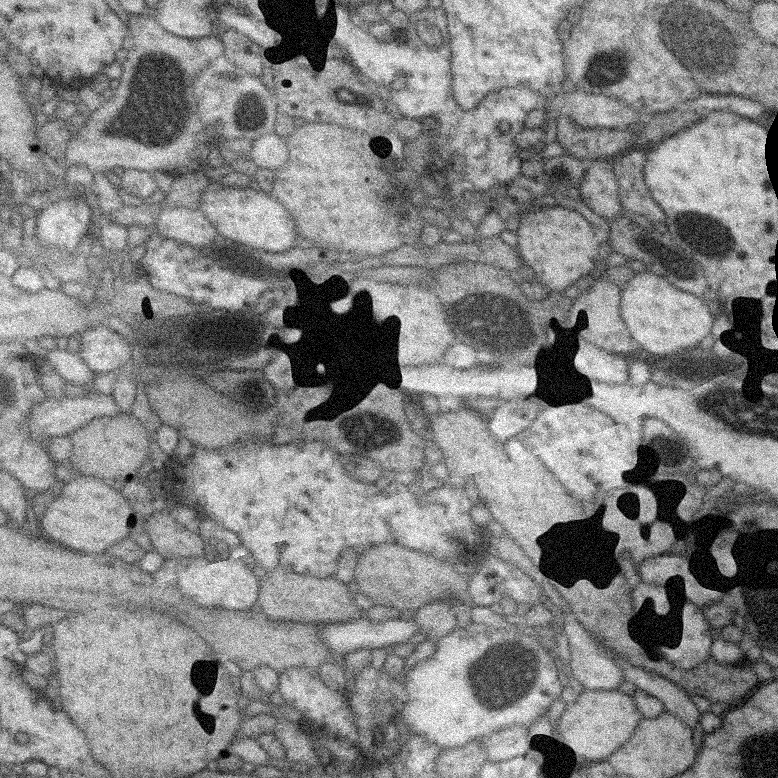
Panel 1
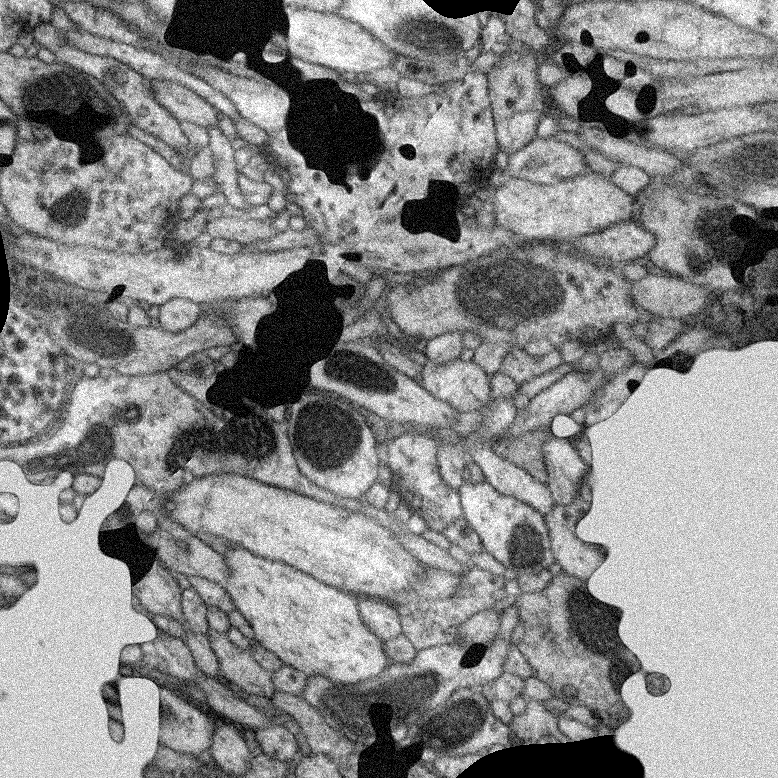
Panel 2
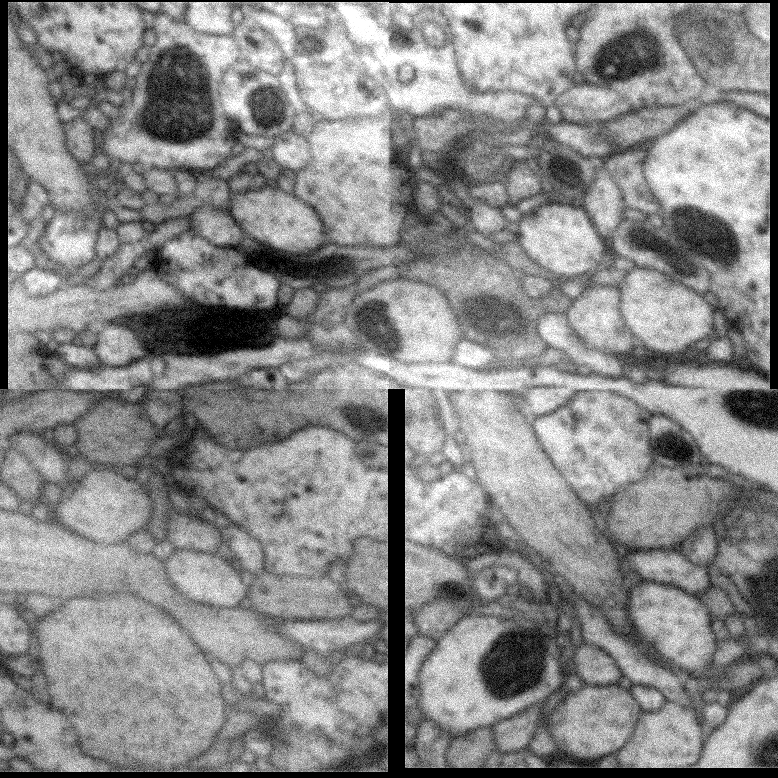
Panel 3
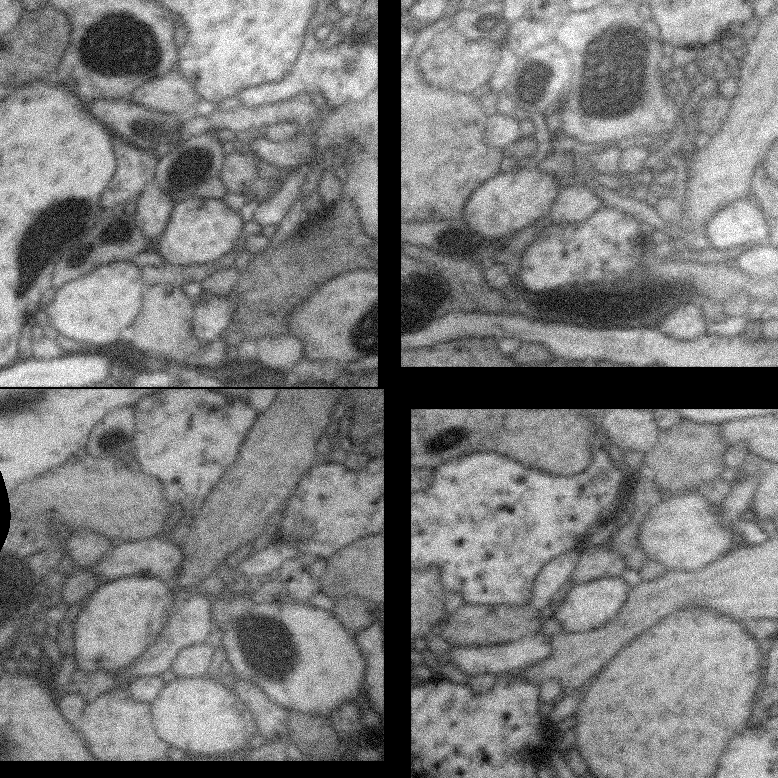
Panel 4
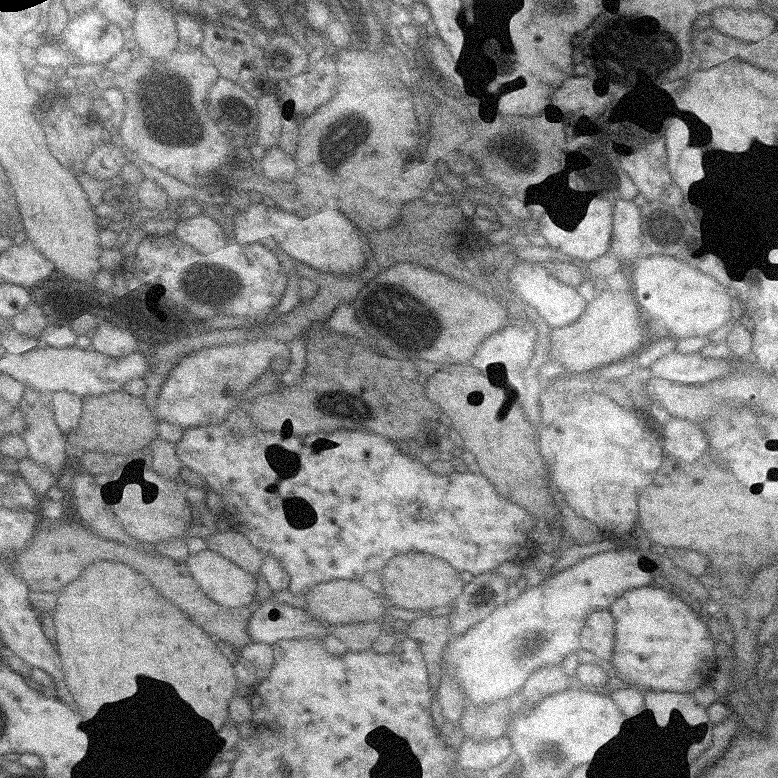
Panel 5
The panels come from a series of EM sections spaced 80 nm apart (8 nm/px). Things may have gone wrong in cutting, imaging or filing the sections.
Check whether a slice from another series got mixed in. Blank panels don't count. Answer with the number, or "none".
2

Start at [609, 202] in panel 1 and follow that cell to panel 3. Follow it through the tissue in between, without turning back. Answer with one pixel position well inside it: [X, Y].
[604, 205]

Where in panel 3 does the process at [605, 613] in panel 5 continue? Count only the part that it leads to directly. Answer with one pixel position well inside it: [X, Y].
[639, 668]

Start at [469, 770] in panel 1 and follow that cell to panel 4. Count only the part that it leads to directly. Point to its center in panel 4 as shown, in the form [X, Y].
[315, 736]

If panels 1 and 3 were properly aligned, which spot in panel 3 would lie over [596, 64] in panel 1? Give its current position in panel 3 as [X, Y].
[599, 62]

